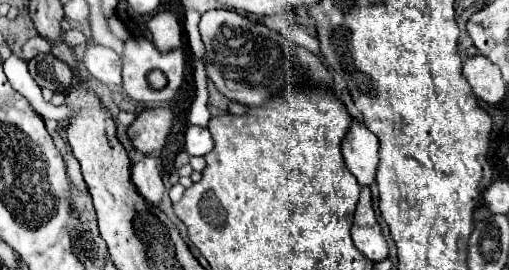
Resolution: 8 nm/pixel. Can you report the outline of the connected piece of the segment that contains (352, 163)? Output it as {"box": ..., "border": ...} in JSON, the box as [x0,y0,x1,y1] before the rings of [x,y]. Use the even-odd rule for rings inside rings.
{"box":[341,118,379,186],"border":[[[353,118],[341,142],[341,148],[349,172],[361,186],[371,186],[371,182],[375,180],[375,168],[379,164],[377,136],[363,124],[363,120]]]}

